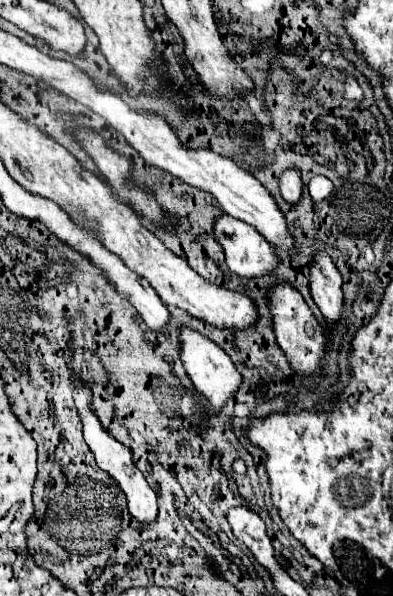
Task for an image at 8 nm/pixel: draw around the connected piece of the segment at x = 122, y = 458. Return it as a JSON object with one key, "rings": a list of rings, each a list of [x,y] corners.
{"rings":[[[72,371],[72,381],[74,381],[74,385],[76,385],[76,387],[74,387],[74,401],[76,401],[78,415],[80,415],[82,425],[84,425],[84,441],[88,443],[90,451],[94,453],[98,467],[104,469],[106,473],[110,473],[110,475],[118,481],[120,489],[122,489],[122,491],[126,493],[126,497],[128,497],[128,511],[130,511],[132,517],[136,517],[138,521],[146,521],[146,523],[154,521],[154,519],[156,519],[156,513],[158,513],[156,493],[152,491],[152,487],[150,487],[148,481],[144,479],[142,471],[138,471],[138,467],[134,465],[134,461],[132,461],[132,451],[130,451],[126,445],[122,445],[120,441],[116,441],[116,439],[102,427],[100,419],[96,417],[96,413],[94,413],[94,409],[92,409],[92,385],[86,383],[86,381],[84,381],[78,373],[74,373],[74,371]]]}

